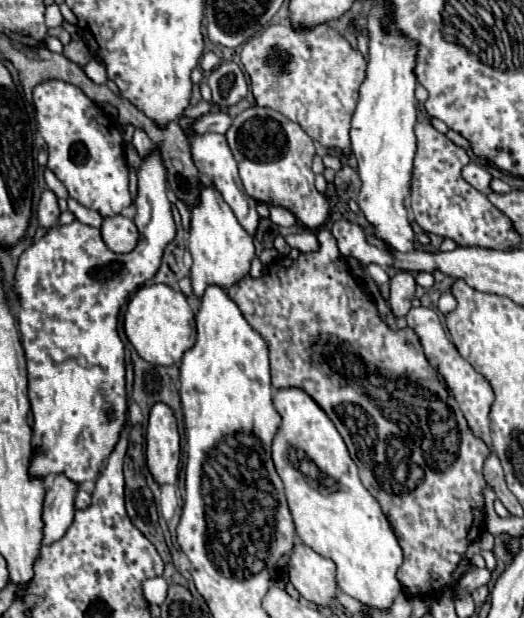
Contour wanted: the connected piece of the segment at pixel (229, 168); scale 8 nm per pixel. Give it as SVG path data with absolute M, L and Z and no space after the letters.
M204 134L204 136L192 136L190 140L190 148L192 148L192 160L196 164L196 168L208 178L212 180L212 184L218 188L218 192L222 194L222 198L228 202L228 206L232 208L234 216L238 218L240 226L254 236L254 232L258 230L258 212L256 212L256 200L246 196L246 190L242 188L240 176L238 176L238 164L228 148L226 136L224 134Z

